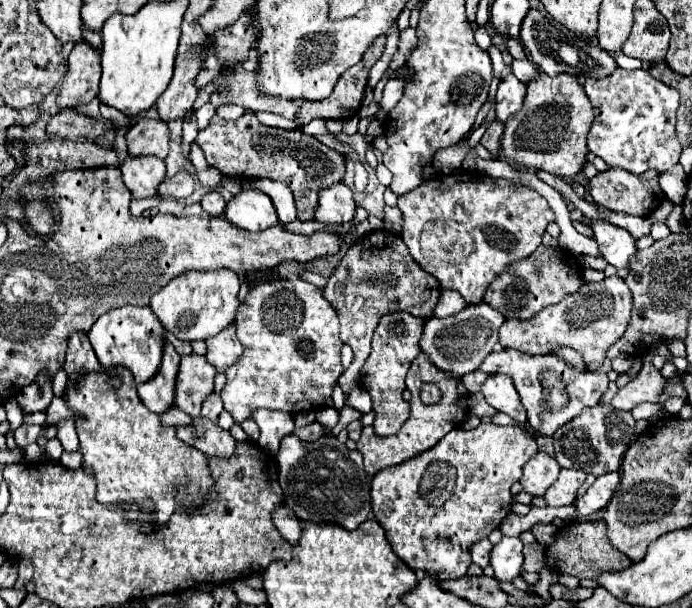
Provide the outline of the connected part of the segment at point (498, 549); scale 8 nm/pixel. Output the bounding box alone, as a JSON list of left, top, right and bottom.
[489,537,523,581]

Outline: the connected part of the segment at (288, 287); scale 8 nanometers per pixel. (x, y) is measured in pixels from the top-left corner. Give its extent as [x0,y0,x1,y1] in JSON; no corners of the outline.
[221,279,343,423]

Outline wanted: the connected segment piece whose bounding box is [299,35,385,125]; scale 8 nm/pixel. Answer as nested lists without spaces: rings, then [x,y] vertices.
[[[385,35],[377,37],[377,41],[373,41],[373,45],[365,51],[363,59],[355,65],[355,67],[349,67],[343,77],[337,81],[333,93],[327,97],[327,99],[321,99],[321,101],[305,101],[301,105],[301,119],[299,119],[299,125],[307,125],[311,119],[349,119],[353,115],[357,115],[357,111],[361,109],[361,101],[363,101],[363,95],[365,95],[365,87],[367,87],[367,81],[369,81],[369,69],[373,67],[373,63],[383,55],[385,51]]]

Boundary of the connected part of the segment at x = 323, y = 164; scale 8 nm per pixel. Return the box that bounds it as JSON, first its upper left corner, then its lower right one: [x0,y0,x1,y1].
[195,113,345,221]

